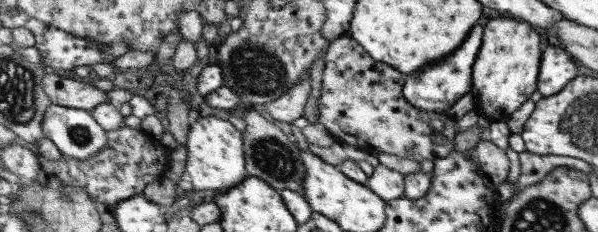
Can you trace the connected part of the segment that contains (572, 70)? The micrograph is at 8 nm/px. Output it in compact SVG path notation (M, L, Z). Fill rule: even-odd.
M562 46L545 47L538 78L538 91L545 97L561 92L579 74L579 64Z

